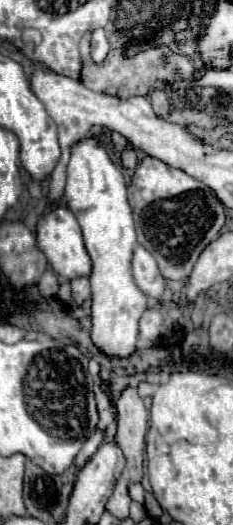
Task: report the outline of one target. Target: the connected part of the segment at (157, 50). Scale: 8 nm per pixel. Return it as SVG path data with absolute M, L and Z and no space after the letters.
M88 34L82 38L80 42L80 56L82 56L82 84L94 92L104 92L104 94L112 94L112 96L146 96L150 90L150 84L162 80L162 64L164 62L164 54L170 54L170 64L172 68L178 68L180 72L194 72L194 66L190 62L188 56L176 54L172 52L168 46L152 46L144 52L134 54L132 58L124 56L126 54L126 46L122 48L114 48L108 52L106 60L102 64L96 64L90 58L90 42L88 42Z

